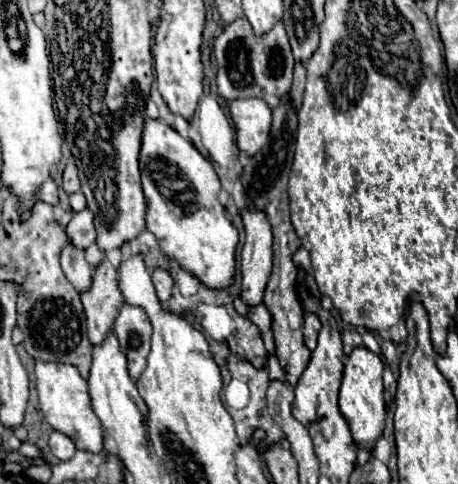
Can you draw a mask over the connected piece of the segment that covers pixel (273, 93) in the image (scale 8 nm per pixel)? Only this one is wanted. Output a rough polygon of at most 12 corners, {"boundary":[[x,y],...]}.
{"boundary":[[246,17],[214,43],[218,93],[260,95],[292,87],[294,55],[278,21],[254,35]]}

